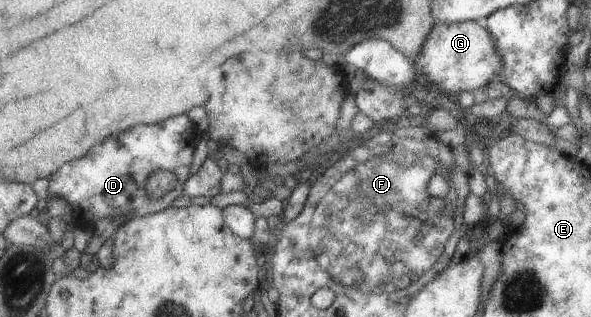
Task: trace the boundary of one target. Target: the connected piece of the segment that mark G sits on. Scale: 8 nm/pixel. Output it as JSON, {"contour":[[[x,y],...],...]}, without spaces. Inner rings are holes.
{"contour":[[[466,20],[433,24],[422,40],[420,51],[413,57],[413,65],[418,75],[447,94],[484,88],[493,83],[501,59],[496,55],[488,30],[474,20]]]}

